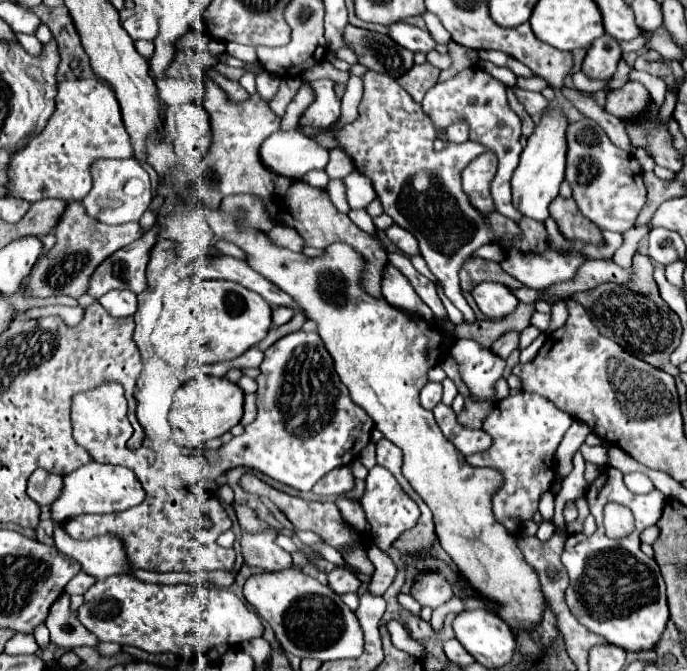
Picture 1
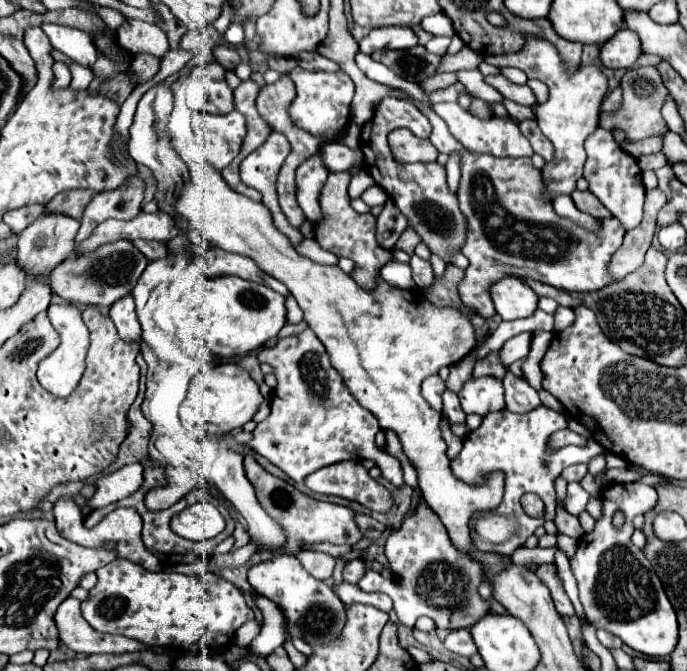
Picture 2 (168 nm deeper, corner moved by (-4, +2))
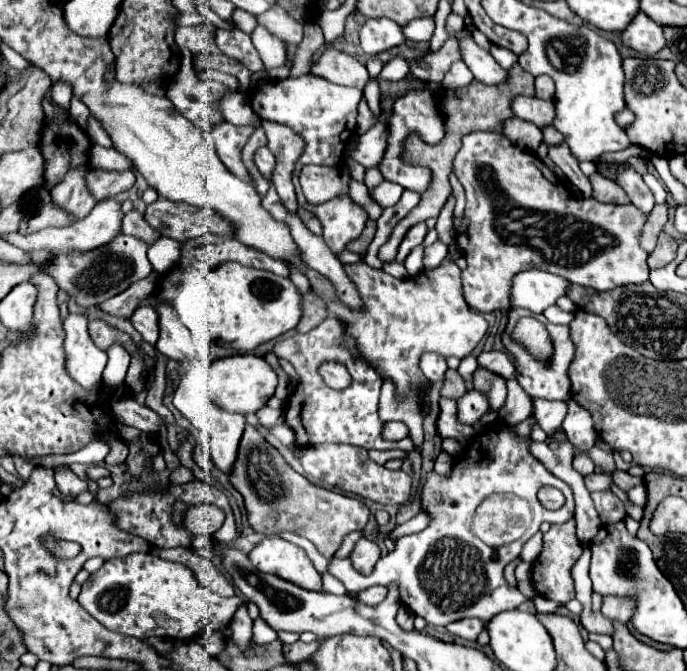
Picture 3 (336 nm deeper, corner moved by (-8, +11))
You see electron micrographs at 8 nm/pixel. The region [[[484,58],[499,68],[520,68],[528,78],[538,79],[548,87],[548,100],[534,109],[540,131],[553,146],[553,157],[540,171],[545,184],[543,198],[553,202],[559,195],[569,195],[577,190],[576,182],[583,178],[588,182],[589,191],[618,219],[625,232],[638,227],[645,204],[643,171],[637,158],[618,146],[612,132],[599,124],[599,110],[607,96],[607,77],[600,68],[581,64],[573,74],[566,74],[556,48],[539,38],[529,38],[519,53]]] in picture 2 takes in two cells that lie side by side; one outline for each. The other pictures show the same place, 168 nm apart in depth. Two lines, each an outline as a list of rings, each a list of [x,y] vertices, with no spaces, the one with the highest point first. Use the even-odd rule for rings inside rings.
[[[529,38],[526,46],[514,54],[485,56],[487,63],[499,68],[520,68],[528,78],[538,79],[547,85],[548,100],[535,107],[535,118],[540,131],[551,141],[553,157],[546,161],[540,173],[545,188],[541,195],[553,202],[559,195],[569,195],[576,188],[576,182],[583,178],[586,161],[585,139],[599,124],[599,110],[607,96],[607,77],[600,68],[582,64],[573,74],[566,74],[558,51],[551,43],[539,38]]]
[[[600,124],[596,129],[585,139],[584,143],[586,152],[586,161],[583,165],[583,179],[588,182],[589,191],[594,194],[598,201],[602,205],[606,206],[606,209],[610,211],[612,216],[618,219],[619,223],[625,229],[625,232],[634,229],[640,225],[643,218],[643,207],[645,204],[645,188],[642,182],[642,172],[638,166],[637,158],[626,153],[621,146],[618,146],[612,132],[603,129]]]

